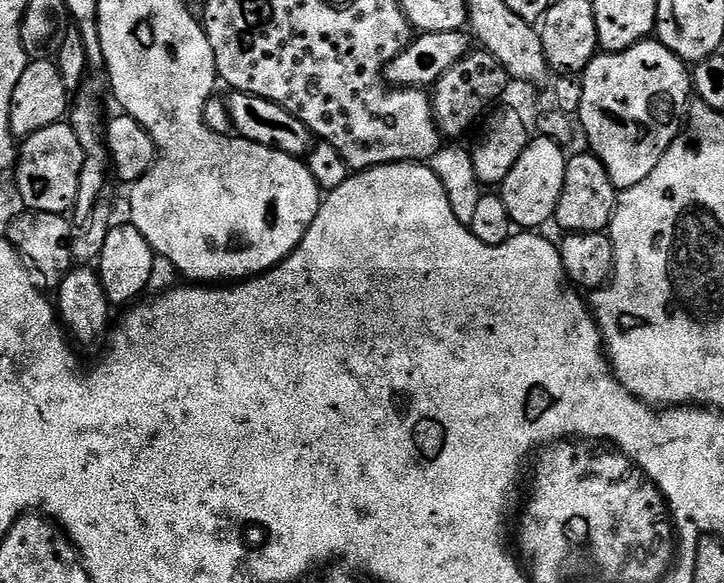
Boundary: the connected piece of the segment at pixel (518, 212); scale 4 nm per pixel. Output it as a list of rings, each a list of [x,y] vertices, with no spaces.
[[[541,135],[529,139],[524,153],[498,188],[498,195],[506,202],[506,210],[510,210],[510,218],[517,229],[540,230],[547,220],[549,223],[555,217],[558,198],[566,182],[567,165],[568,156],[559,144]]]

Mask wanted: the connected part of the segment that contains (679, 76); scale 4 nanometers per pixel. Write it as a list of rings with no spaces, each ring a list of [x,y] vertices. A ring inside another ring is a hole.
[[[655,38],[641,40],[621,52],[598,54],[582,74],[582,106],[578,113],[578,124],[588,135],[587,147],[606,166],[610,182],[618,190],[633,188],[642,182],[662,162],[668,148],[682,131],[682,121],[689,115],[688,96],[693,95],[690,68],[679,56]]]

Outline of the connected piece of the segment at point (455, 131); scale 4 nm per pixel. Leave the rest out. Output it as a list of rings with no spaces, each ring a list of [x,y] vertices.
[[[483,50],[469,51],[468,55],[457,64],[450,66],[450,70],[446,70],[446,74],[442,74],[442,78],[436,81],[431,89],[432,112],[436,115],[436,124],[439,125],[441,133],[445,137],[466,135],[475,126],[476,119],[481,115],[480,120],[496,104],[495,100],[507,90],[508,84],[510,85],[510,77],[508,71],[502,66],[502,62],[498,62],[490,53]]]

